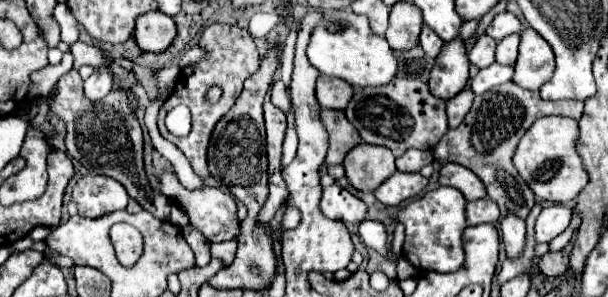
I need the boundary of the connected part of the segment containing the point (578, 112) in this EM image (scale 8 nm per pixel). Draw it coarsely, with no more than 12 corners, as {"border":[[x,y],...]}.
{"border":[[515,82],[475,96],[433,156],[475,172],[507,214],[535,194],[513,166],[537,118],[579,120],[583,102],[545,102]]}

